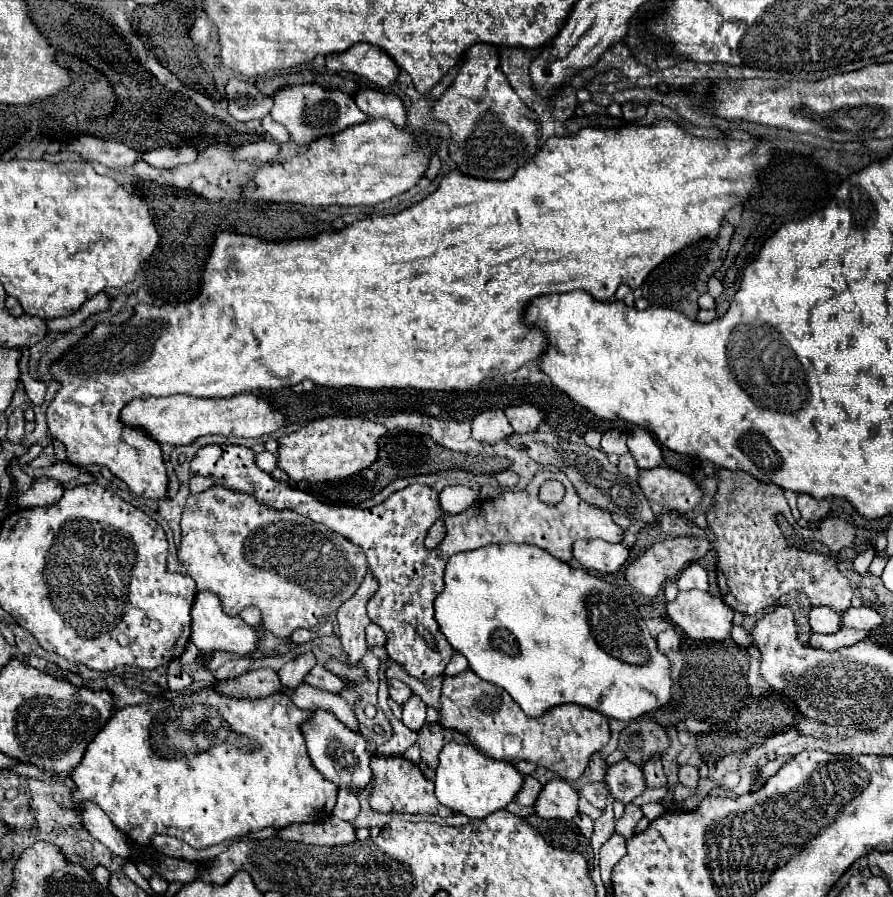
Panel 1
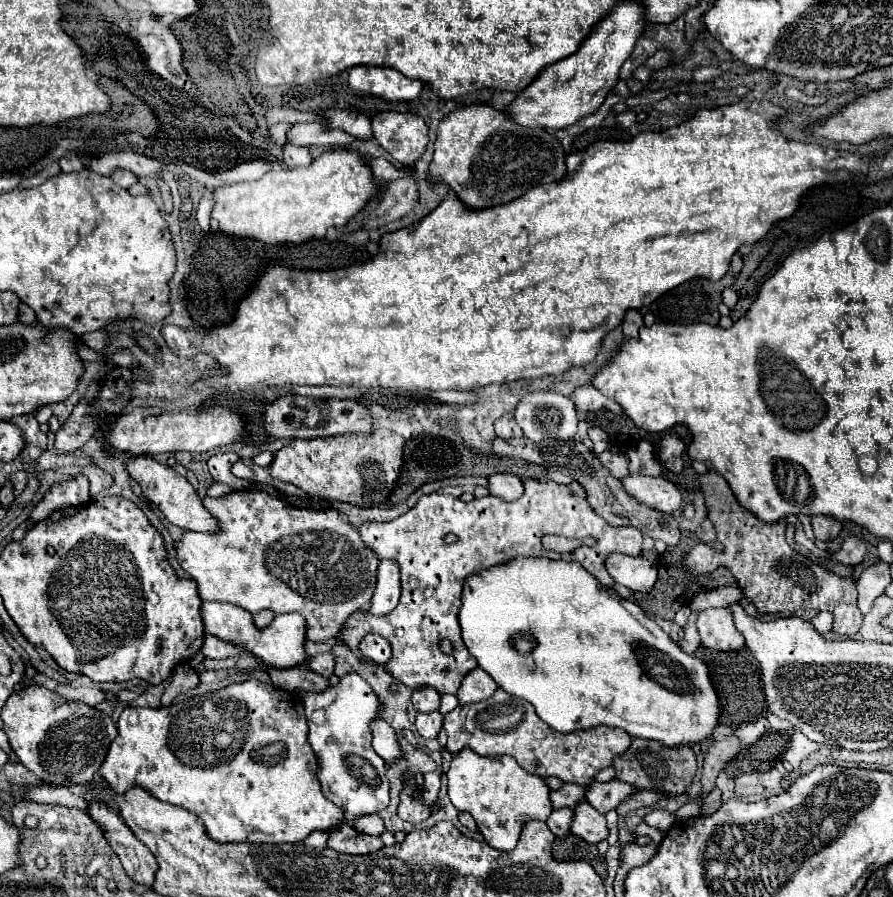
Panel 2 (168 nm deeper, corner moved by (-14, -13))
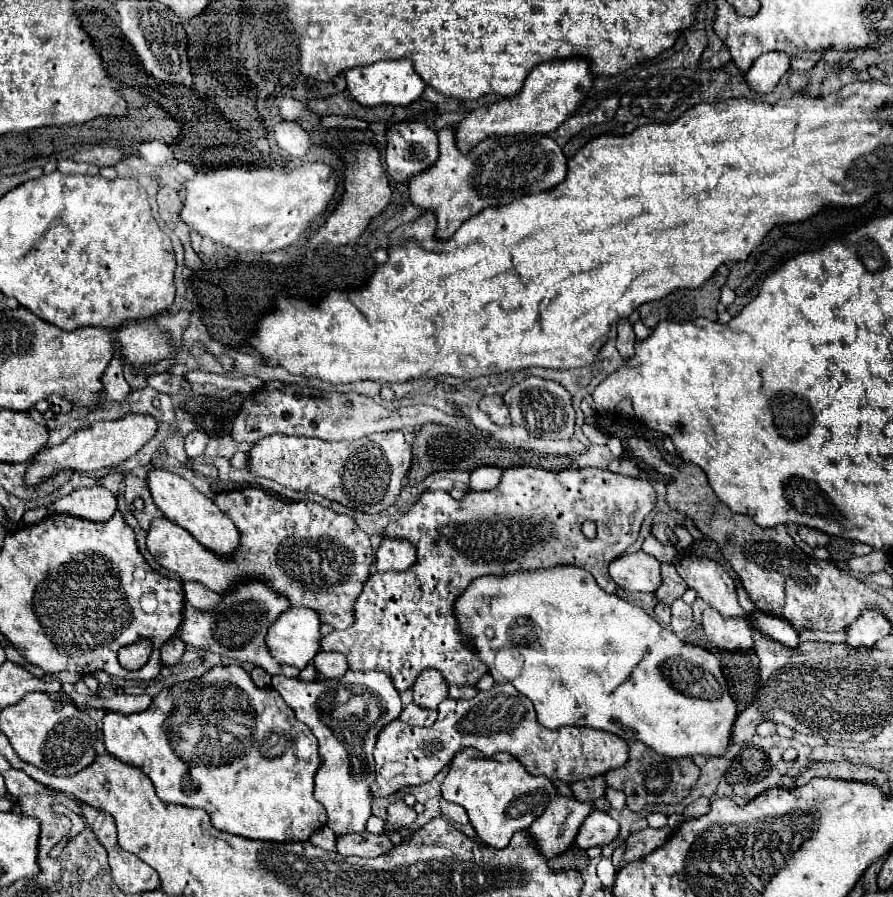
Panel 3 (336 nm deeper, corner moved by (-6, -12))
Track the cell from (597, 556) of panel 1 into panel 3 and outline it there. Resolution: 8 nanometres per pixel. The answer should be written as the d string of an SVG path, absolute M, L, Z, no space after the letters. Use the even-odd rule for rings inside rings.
M644 551L614 559L608 571L616 585L626 591L656 591L662 581L660 563Z

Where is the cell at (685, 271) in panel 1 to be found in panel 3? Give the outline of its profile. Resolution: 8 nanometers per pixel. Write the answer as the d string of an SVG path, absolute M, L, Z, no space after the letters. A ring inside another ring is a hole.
M722 265L702 287L698 289L678 289L660 301L642 305L640 319L646 327L654 329L658 321L690 321L696 317L706 317L716 321L716 305L720 299L720 287L728 279L728 267Z

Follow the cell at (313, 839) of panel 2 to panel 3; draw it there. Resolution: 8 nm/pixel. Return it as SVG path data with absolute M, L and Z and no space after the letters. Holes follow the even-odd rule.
M328 825L320 827L318 831L314 831L308 839L314 847L320 847L320 849L326 849L326 851L336 851L334 845L336 845L336 837L334 837L334 831L328 829Z

